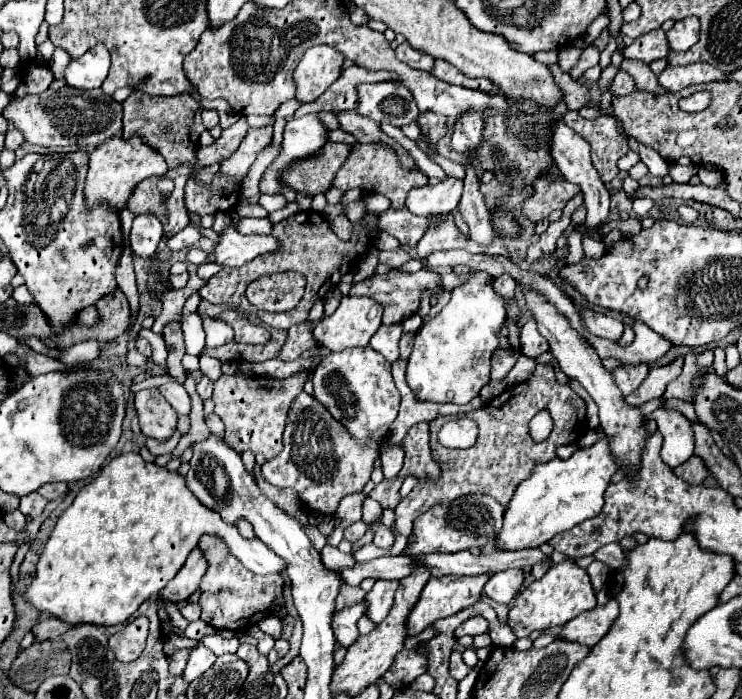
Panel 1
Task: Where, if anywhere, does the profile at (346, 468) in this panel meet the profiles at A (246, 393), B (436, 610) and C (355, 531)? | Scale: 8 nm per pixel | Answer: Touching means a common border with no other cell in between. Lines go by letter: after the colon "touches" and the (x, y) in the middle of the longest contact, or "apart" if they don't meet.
A: touches (284, 426)
B: apart
C: apart

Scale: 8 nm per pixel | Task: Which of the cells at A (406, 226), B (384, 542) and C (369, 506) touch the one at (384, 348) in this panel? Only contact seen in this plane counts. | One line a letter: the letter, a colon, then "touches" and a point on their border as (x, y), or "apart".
A: apart
B: apart
C: apart

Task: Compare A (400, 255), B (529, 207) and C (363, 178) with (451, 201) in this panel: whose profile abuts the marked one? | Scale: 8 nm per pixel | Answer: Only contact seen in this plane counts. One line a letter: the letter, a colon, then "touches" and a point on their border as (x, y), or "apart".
A: apart
B: apart
C: touches (410, 190)

